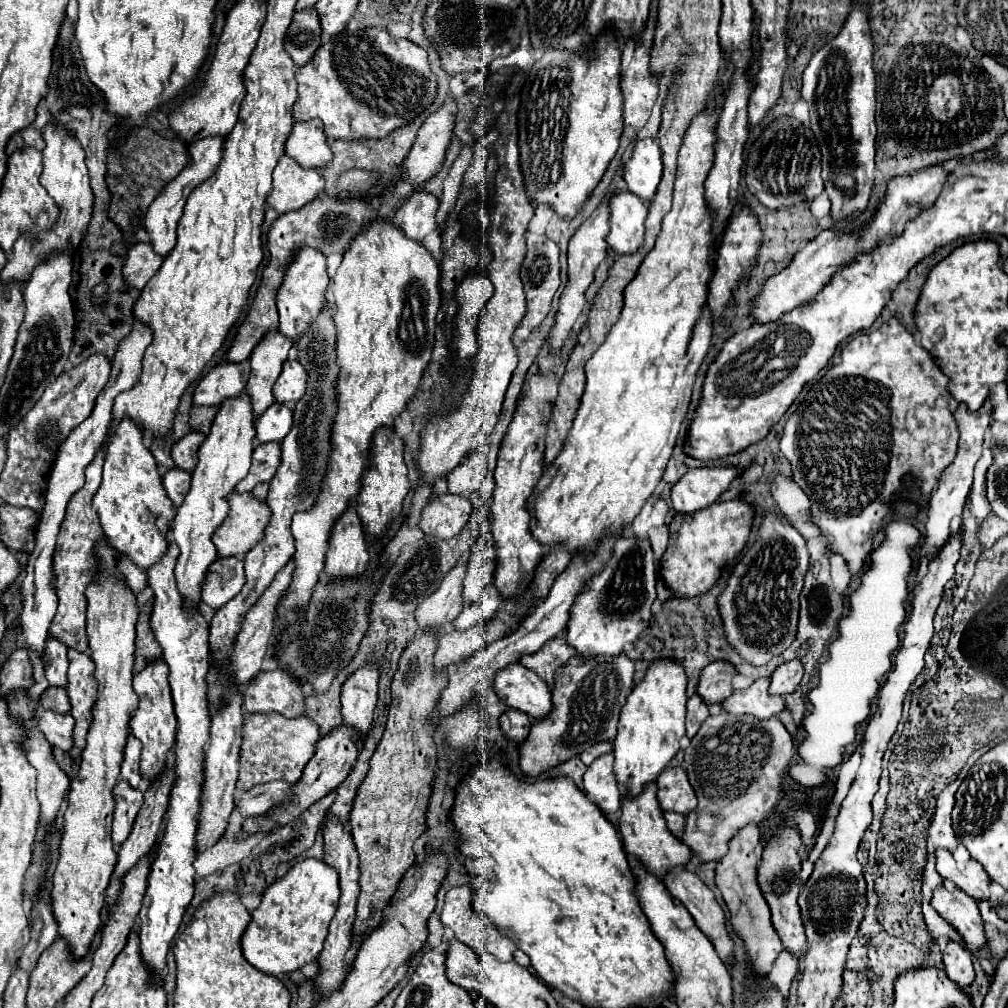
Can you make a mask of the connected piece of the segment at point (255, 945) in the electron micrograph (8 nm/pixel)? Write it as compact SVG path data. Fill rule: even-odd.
M303 859L291 871L269 885L261 905L253 911L253 919L241 939L245 959L263 973L279 975L301 969L323 951L329 923L339 903L337 873L321 859Z

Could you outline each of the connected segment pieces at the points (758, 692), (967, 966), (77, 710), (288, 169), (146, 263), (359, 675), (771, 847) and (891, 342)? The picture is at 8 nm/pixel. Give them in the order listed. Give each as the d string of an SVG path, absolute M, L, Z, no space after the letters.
M757 679L751 687L735 691L721 703L723 711L733 715L755 715L757 719L771 719L785 709L785 699L769 695L769 679Z
M957 941L947 943L947 947L943 951L943 965L945 965L949 979L953 979L961 989L971 985L971 981L975 977L973 955L961 943L957 943Z
M69 649L69 683L67 693L71 699L71 715L75 717L75 747L85 747L85 735L91 725L91 707L95 703L95 679L93 663L87 653Z
M285 155L273 171L273 191L269 205L277 213L289 213L305 207L325 191L325 177L319 169L305 169Z
M139 239L133 247L129 247L125 265L123 265L123 277L131 287L143 289L147 281L159 271L163 263L163 257L153 251L153 245L147 239Z
M375 661L363 663L341 685L341 711L343 723L353 725L361 739L369 733L373 721L373 709L377 705L379 689L379 665Z
M783 825L775 831L775 835L767 841L761 863L757 867L757 883L759 889L763 893L763 897L769 903L771 909L771 917L773 917L773 927L779 933L783 947L789 951L795 951L797 955L803 955L805 951L805 929L803 929L803 921L799 915L799 891L801 885L797 883L797 875L801 871L801 859L799 859L799 847L801 847L801 839L795 827Z
M891 317L879 329L863 331L843 345L841 365L833 365L831 371L809 389L785 425L781 451L793 467L793 479L811 499L813 521L821 527L821 533L829 537L829 549L847 559L853 575L865 567L873 551L873 535L881 531L881 523L889 515L903 479L907 475L919 479L919 491L929 495L943 469L955 457L959 431L949 411L951 393L947 385L949 379L937 359L915 341L897 317Z

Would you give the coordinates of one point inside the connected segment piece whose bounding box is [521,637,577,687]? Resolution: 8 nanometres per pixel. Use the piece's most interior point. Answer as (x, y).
(554, 654)

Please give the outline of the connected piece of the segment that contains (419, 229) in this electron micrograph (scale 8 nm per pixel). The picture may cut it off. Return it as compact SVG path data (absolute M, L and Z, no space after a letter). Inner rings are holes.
M417 191L403 203L403 207L391 217L391 223L401 229L409 239L423 241L431 231L437 229L435 213L439 201L425 191Z

